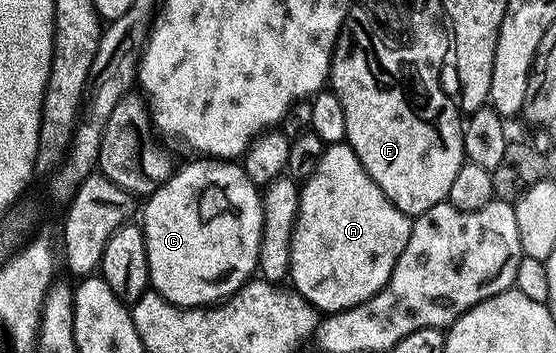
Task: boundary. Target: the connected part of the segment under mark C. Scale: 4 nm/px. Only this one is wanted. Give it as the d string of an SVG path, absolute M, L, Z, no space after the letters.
M200 160L204 162L189 161L181 165L175 174L165 183L157 185L153 194L147 195L142 206L142 229L144 243L146 244L146 256L148 257L148 280L151 289L163 296L167 302L181 308L204 308L209 304L219 303L221 300L233 295L245 282L249 281L257 273L260 261L260 233L262 232L262 194L252 181L246 176L243 165L233 164L228 160Z

